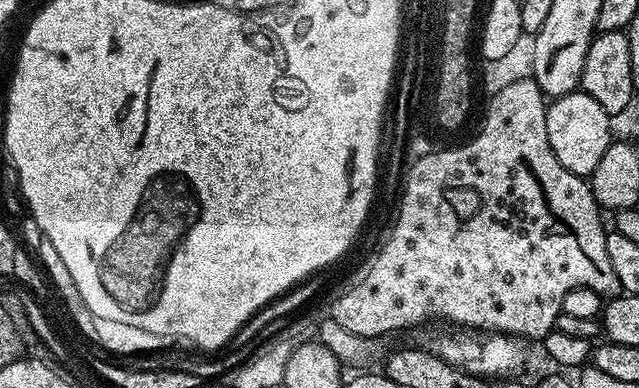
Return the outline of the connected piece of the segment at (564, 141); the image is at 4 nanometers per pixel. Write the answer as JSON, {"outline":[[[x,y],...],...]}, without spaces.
{"outline":[[[577,91],[555,98],[546,108],[546,135],[558,163],[574,175],[591,178],[594,167],[598,167],[598,159],[606,155],[606,147],[614,140],[612,121],[610,114],[586,92]]]}

